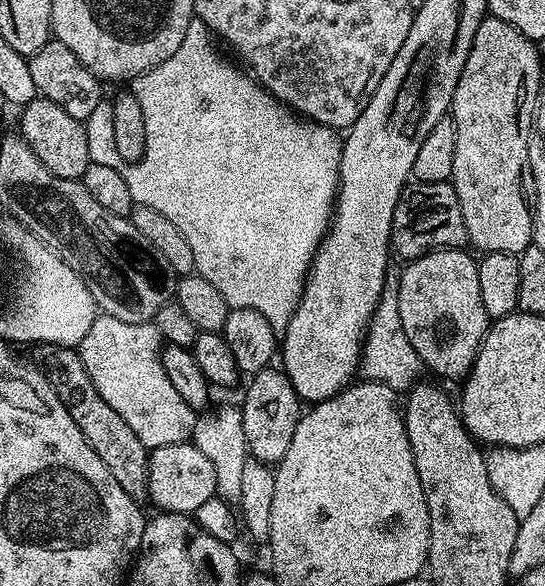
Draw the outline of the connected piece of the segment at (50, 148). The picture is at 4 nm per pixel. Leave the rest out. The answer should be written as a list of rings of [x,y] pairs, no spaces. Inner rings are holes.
[[[37,98],[23,105],[20,116],[19,133],[27,140],[40,159],[41,167],[50,170],[58,178],[67,180],[80,180],[88,169],[93,159],[92,148],[88,145],[88,132],[85,121],[78,118],[70,118],[58,102],[50,102],[43,98]],[[92,156],[92,157],[91,157]]]

